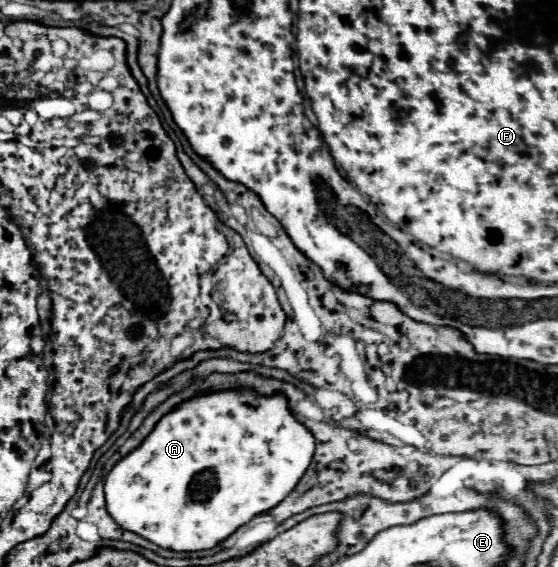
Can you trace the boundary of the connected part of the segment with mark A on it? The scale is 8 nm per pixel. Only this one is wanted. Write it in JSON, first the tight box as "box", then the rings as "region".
{"box":[105,387,315,551],"region":[[[241,387],[241,389],[227,389],[227,391],[209,391],[203,393],[203,397],[191,397],[183,403],[179,403],[171,413],[163,415],[153,431],[141,441],[137,449],[133,449],[129,455],[125,455],[121,461],[115,463],[111,473],[105,477],[105,499],[107,499],[107,511],[119,523],[123,529],[133,531],[155,545],[163,549],[175,549],[175,551],[201,551],[219,545],[223,539],[227,539],[233,531],[237,531],[241,525],[249,523],[255,515],[269,511],[271,507],[279,505],[299,483],[303,473],[307,471],[315,451],[315,437],[311,437],[311,431],[295,419],[295,415],[289,409],[289,401],[281,393],[273,395],[261,395],[253,389]]]}

